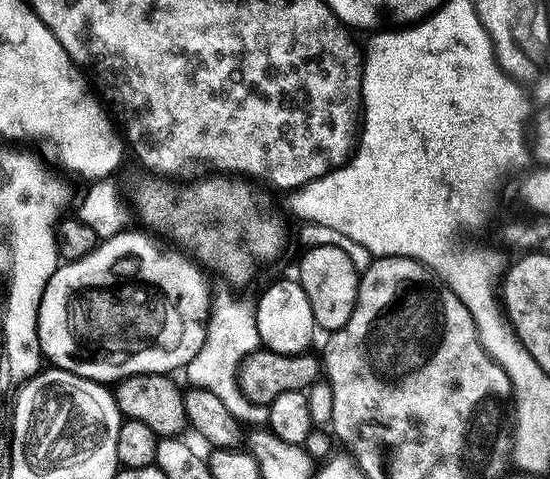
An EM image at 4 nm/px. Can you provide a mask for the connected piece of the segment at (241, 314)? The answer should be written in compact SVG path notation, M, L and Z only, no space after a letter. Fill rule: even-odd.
M249 305L241 310L225 310L221 316L210 317L207 322L206 336L196 356L185 368L189 383L194 389L207 390L217 396L221 404L233 413L235 419L248 426L263 426L268 423L267 406L256 406L248 400L238 386L239 363L247 355L260 347L259 333L254 307Z

